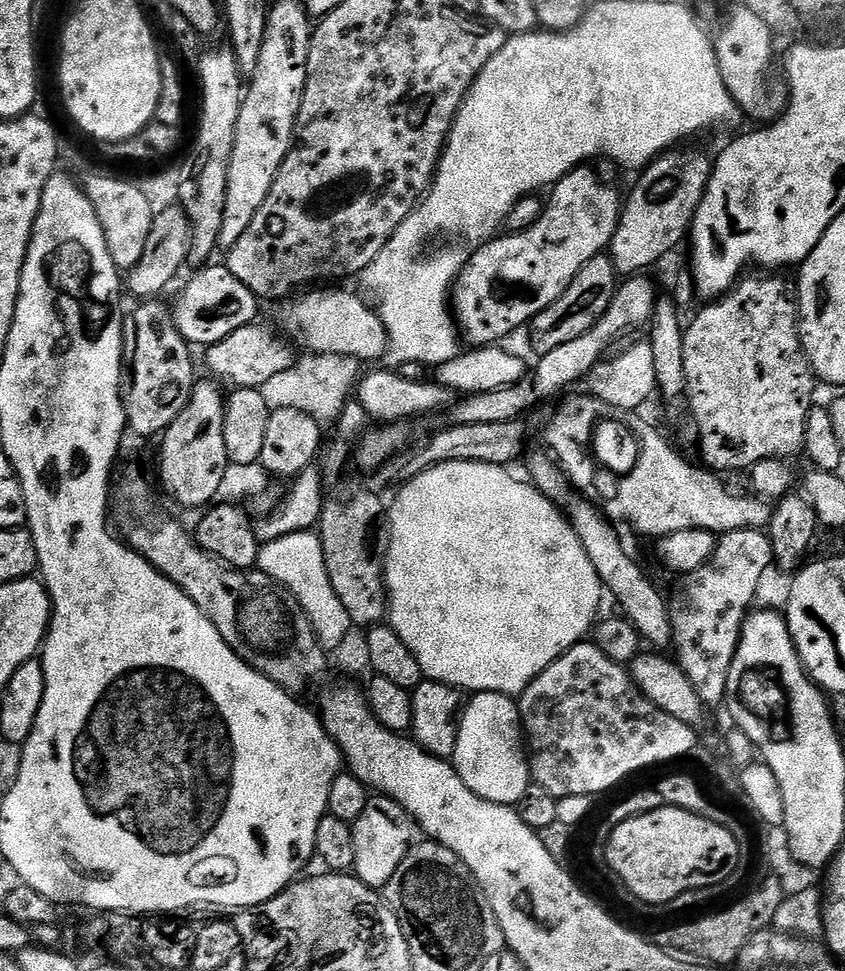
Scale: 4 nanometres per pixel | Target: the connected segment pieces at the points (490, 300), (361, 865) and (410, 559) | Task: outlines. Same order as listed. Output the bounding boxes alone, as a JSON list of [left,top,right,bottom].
[[450,166,622,346],[351,795,414,890],[384,462,606,698]]

